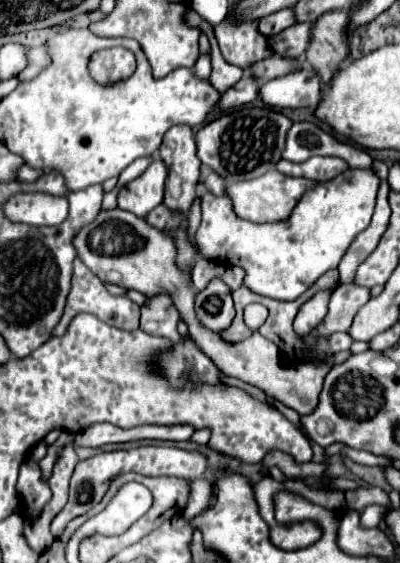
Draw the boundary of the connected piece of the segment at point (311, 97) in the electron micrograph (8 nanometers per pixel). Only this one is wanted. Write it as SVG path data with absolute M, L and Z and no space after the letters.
M312 68L268 80L258 90L260 100L274 108L314 108L320 102L320 84Z

